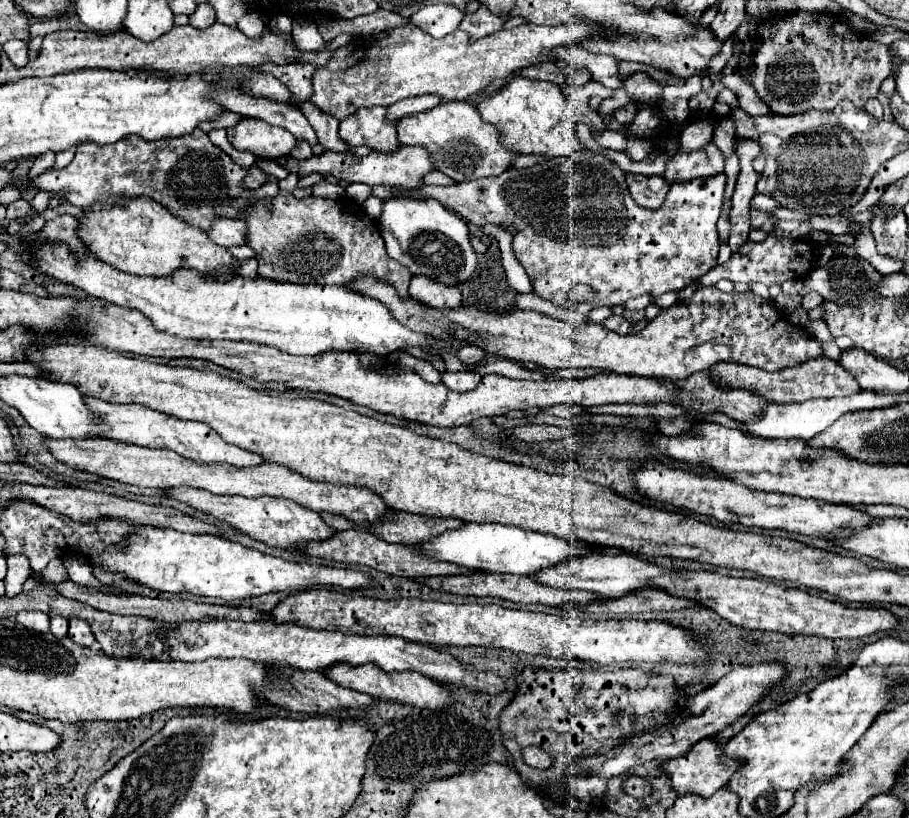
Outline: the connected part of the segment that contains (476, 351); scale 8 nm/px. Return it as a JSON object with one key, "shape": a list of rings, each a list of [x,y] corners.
{"shape":[[[464,345],[460,351],[458,351],[458,359],[464,363],[464,365],[474,365],[478,361],[484,359],[484,351],[476,345]]]}

